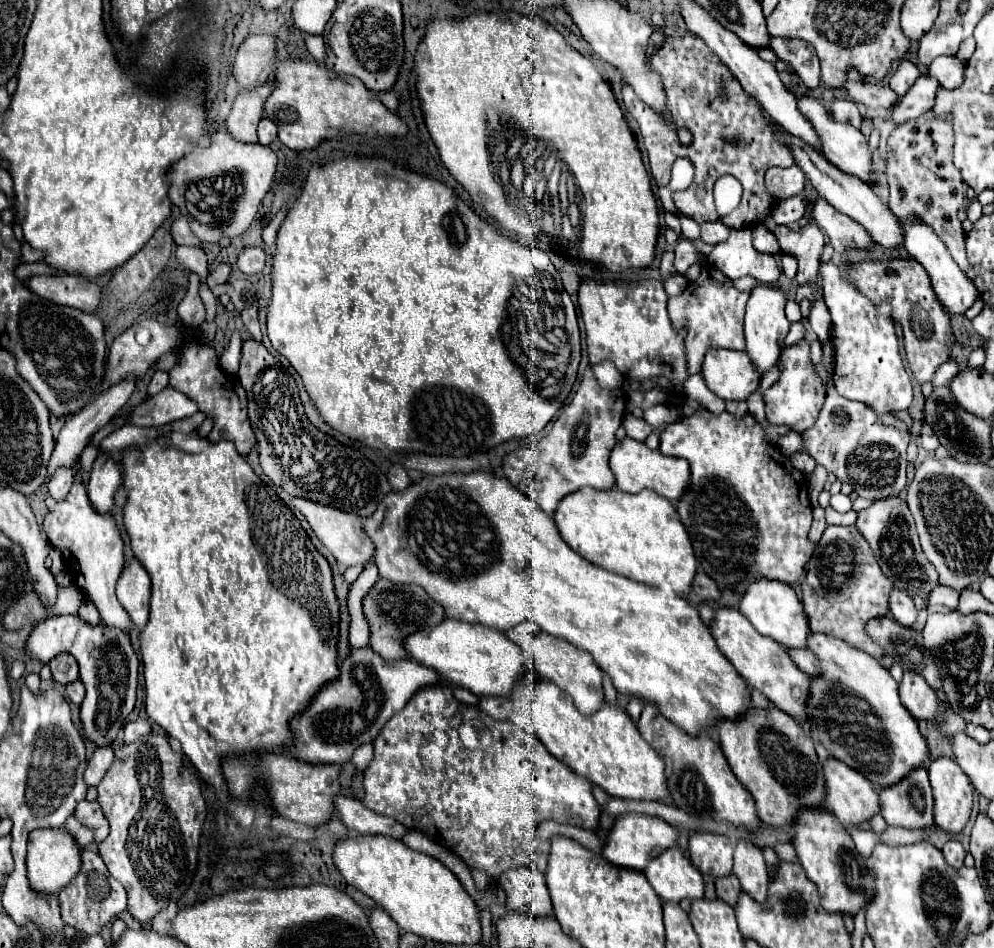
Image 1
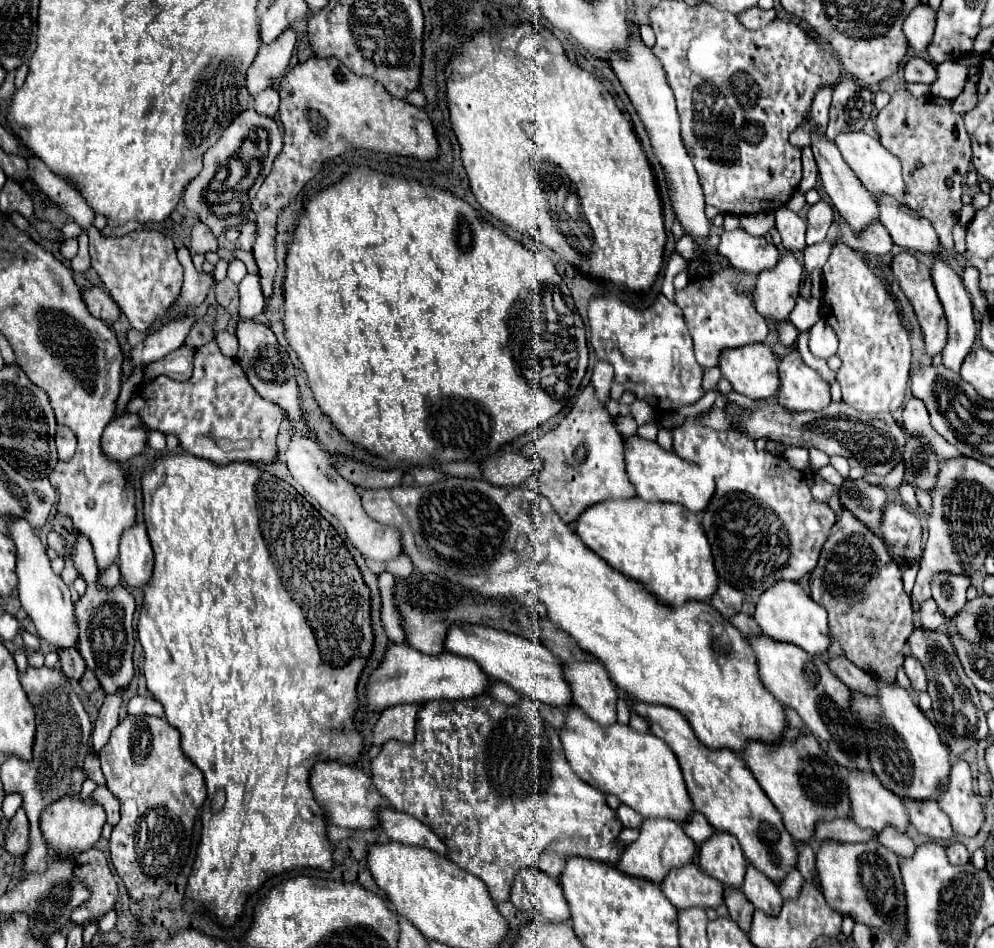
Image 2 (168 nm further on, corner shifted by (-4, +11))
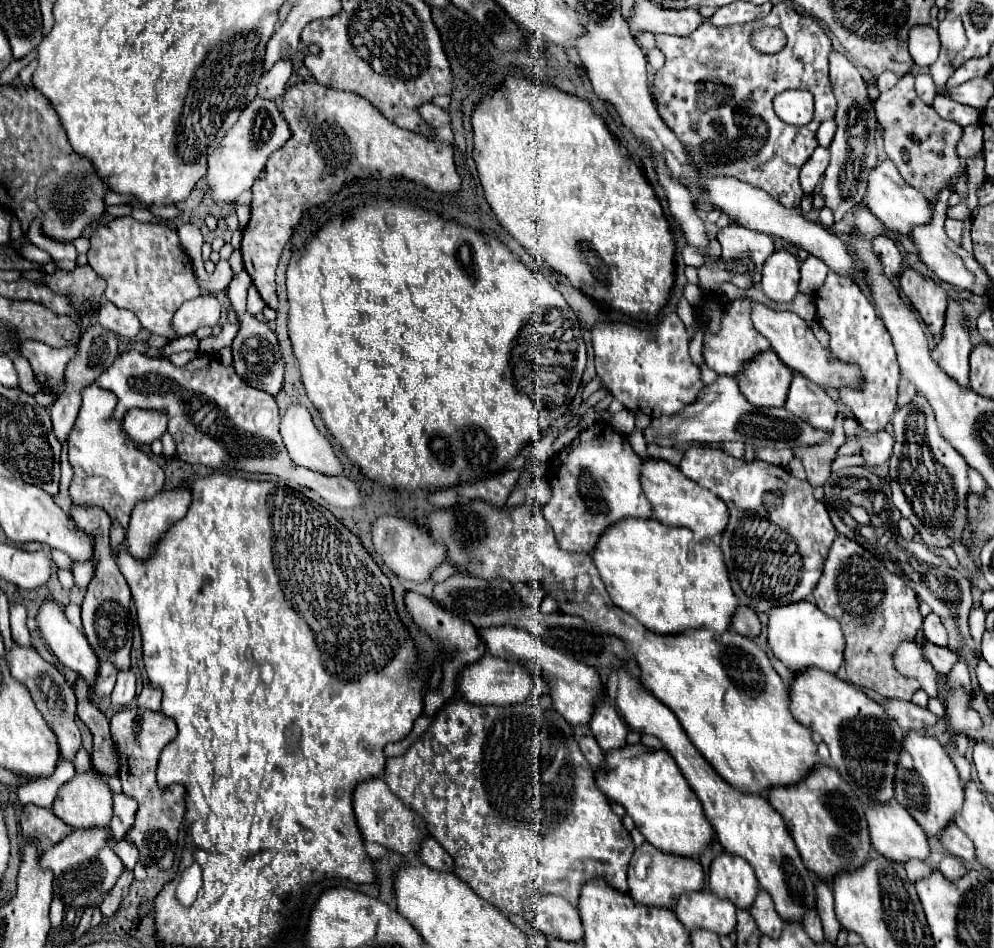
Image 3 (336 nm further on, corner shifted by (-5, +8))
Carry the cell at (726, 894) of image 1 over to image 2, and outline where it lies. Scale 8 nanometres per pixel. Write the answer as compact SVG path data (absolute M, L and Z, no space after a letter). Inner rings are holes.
M727 888L727 890L725 890L725 904L727 904L729 914L733 916L733 920L735 920L745 932L749 932L755 906L747 900L747 896L743 894L743 890L741 890L741 888Z

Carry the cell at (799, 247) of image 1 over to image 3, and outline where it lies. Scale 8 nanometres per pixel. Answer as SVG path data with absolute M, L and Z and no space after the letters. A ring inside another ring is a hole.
M836 49L828 57L828 63L830 63L830 83L838 99L838 111L836 111L838 129L830 145L832 159L824 173L822 193L826 199L826 207L834 211L836 219L842 219L864 199L864 191L868 185L868 171L872 171L872 167L876 167L878 163L878 149L874 141L878 121L874 115L874 105L868 99L864 79L856 69L856 65Z

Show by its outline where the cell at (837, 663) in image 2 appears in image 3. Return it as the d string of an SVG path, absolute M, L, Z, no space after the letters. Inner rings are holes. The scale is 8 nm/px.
M886 701L884 705L888 717L892 717L894 721L900 723L902 729L924 729L928 725L936 725L936 715L932 715L928 709L922 709L914 703L906 703L906 701Z

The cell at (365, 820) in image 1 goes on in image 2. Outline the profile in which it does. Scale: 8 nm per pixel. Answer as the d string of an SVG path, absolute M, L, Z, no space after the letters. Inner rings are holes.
M383 808L383 810L377 810L377 820L379 820L379 826L393 842L423 846L433 852L445 854L445 844L413 816L407 816L405 812L399 812L395 808Z

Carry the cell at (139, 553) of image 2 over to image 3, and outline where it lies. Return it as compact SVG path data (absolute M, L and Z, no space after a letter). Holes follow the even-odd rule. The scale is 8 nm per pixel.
M176 487L176 489L170 489L170 491L158 491L154 493L152 497L136 503L136 507L132 509L132 517L130 517L130 525L126 529L126 543L128 543L128 549L130 553L136 557L136 559L144 559L150 555L150 551L154 549L156 541L162 537L162 533L176 521L180 521L188 507L190 507L190 495L192 491L184 489L184 487Z

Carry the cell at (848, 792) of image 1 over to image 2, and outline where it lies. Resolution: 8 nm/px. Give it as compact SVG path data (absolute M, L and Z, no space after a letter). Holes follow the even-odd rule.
M847 770L847 790L851 796L851 818L861 828L873 828L875 834L887 824L893 824L899 832L909 828L903 800L893 792L887 792L875 774Z

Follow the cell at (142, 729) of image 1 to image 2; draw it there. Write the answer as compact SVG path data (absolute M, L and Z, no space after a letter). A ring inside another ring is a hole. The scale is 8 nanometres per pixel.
M133 696L127 704L127 714L131 716L139 716L139 714L147 714L147 716L163 716L163 706L151 698L151 696Z

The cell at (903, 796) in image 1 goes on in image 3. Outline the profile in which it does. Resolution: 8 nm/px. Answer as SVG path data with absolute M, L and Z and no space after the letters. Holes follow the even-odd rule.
M950 823L946 831L942 831L940 843L944 845L944 849L948 849L952 855L960 857L962 861L974 863L974 845L972 845L972 841L954 823Z

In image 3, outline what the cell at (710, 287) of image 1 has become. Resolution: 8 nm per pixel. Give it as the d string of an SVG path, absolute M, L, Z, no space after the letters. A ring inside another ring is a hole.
M706 301L700 309L694 309L694 315L696 315L696 323L698 325L704 325L706 327L706 335L704 335L704 359L708 363L708 367L712 367L718 375L730 375L730 377L736 377L742 367L746 363L750 363L758 353L764 353L770 349L770 343L766 337L762 337L754 325L752 325L752 311L750 311L750 303L748 301ZM712 305L718 305L720 307L720 313L722 313L722 325L720 325L720 331L716 335L710 335L708 331L708 323L710 323L710 309Z

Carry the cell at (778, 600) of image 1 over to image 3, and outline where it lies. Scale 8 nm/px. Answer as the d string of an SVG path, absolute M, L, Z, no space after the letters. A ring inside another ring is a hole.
M802 601L784 607L776 607L768 619L768 645L776 659L780 659L792 673L802 673L810 667L826 673L836 673L842 665L844 635L836 619L824 615L814 603Z

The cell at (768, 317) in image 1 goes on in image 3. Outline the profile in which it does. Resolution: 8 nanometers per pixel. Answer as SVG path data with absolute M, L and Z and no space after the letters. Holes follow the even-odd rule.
M788 249L772 253L762 271L762 291L774 301L792 301L798 293L800 263Z

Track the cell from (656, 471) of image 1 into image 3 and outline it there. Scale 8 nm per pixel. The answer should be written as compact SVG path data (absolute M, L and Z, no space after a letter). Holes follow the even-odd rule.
M648 459L642 463L642 489L654 507L654 517L668 527L686 527L696 539L712 539L724 533L728 525L728 507L714 493L704 487L696 487L694 481L682 475L682 471L662 459Z

